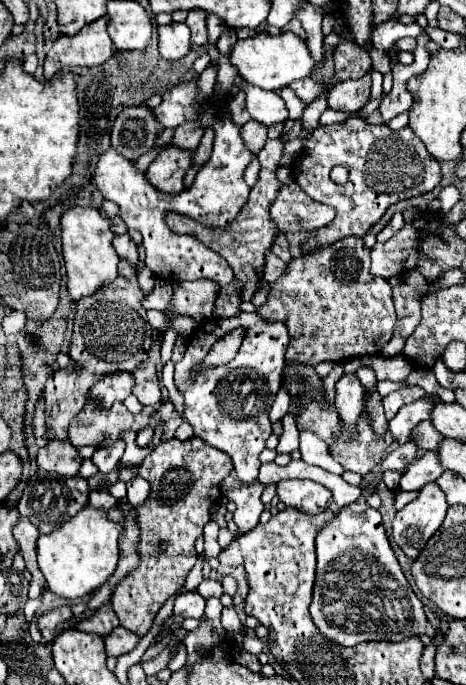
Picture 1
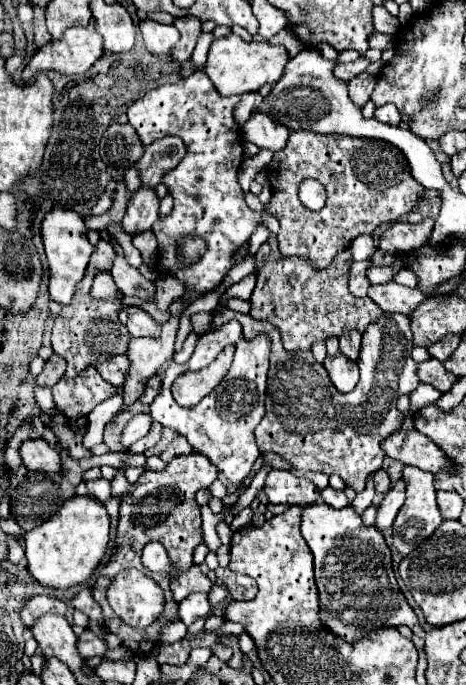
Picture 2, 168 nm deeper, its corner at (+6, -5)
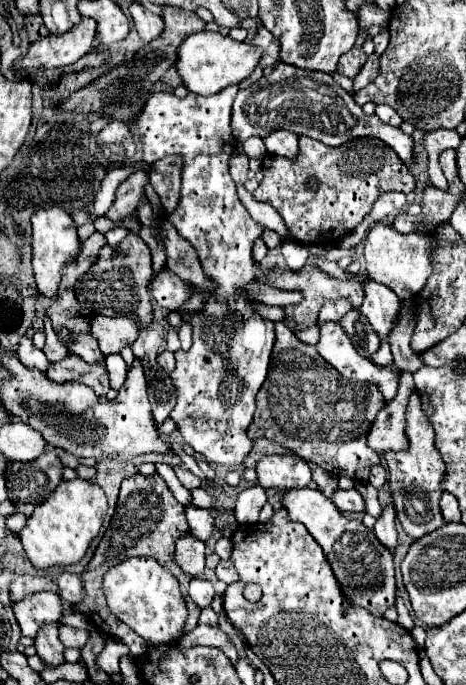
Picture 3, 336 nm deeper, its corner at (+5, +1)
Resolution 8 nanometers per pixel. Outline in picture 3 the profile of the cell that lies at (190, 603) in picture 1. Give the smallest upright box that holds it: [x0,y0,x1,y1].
[189,578,215,610]

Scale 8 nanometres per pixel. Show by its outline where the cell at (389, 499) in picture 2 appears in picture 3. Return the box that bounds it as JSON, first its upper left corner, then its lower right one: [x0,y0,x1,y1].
[373,502,397,550]

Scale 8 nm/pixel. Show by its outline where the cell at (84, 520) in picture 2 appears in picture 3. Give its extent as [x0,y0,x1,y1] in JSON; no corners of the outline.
[19,480,107,570]

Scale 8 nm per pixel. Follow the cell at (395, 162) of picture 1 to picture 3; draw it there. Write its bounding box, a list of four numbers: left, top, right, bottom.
[253,136,415,246]

